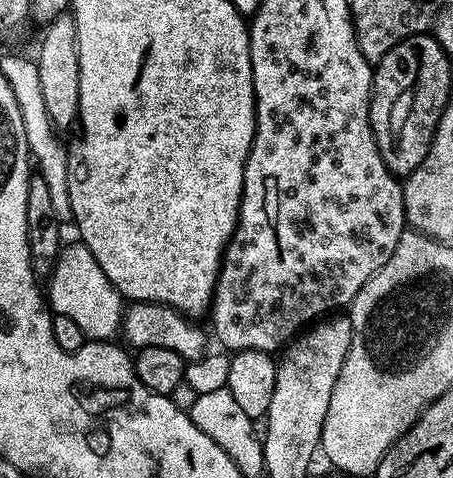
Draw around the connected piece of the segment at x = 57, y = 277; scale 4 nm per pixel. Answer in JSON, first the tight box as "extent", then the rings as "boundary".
{"extent":[47,243,126,342],"boundary":[[[80,243],[66,244],[57,256],[53,276],[47,281],[50,310],[56,315],[67,315],[67,319],[72,319],[86,338],[94,342],[109,341],[121,331],[121,318],[126,311],[126,306],[121,303],[123,296],[120,290],[111,283],[111,279],[107,279],[107,275],[103,275],[103,267],[99,267],[88,247]]]}

